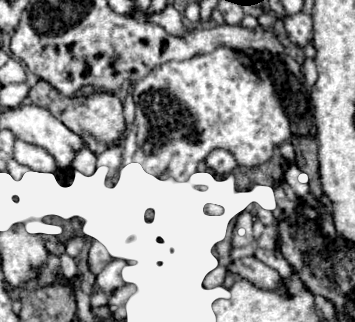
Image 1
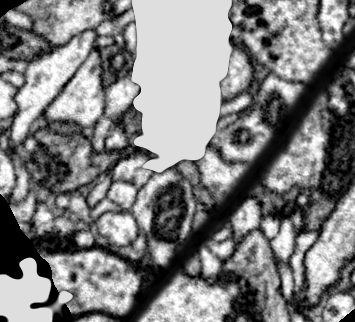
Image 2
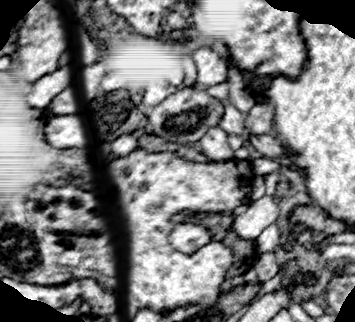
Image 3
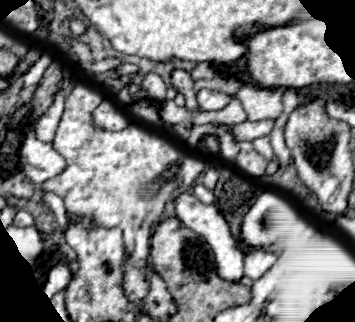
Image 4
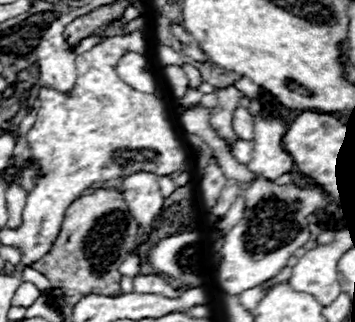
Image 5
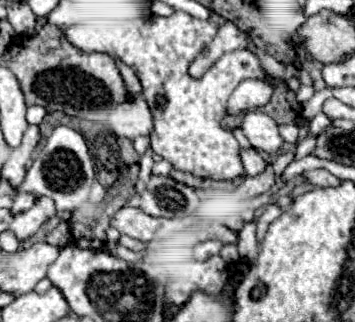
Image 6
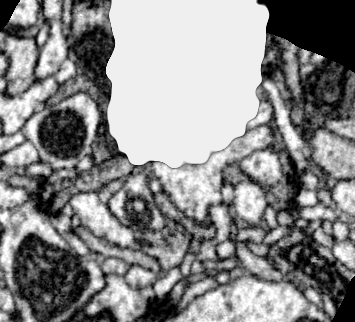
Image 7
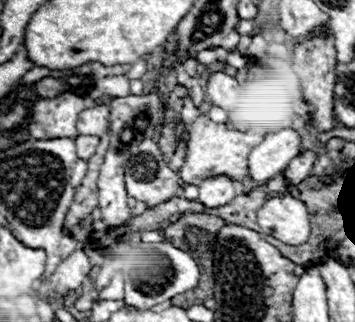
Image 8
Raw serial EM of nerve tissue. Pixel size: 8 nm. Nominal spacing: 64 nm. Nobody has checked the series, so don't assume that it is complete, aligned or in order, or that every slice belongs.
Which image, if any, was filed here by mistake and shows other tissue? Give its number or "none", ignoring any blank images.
none

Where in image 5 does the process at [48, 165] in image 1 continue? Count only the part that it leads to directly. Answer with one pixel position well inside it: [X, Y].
[145, 283]

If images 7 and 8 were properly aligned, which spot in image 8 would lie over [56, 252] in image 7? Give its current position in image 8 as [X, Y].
[57, 201]

